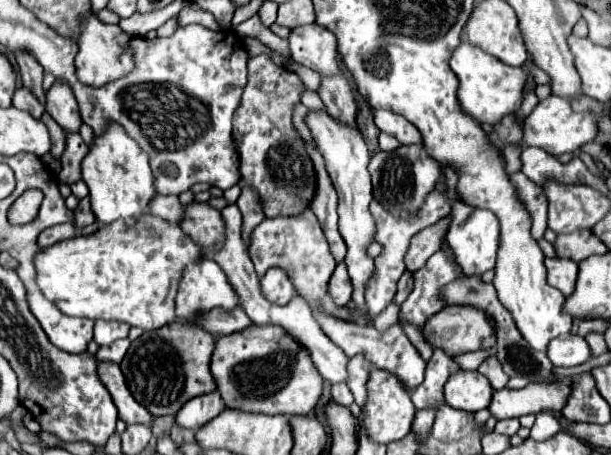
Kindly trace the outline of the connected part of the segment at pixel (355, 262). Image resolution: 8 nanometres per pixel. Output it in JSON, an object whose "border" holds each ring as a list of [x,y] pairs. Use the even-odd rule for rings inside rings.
{"border":[[[313,110],[305,116],[305,124],[311,130],[311,136],[317,144],[317,150],[321,152],[321,156],[325,158],[325,168],[329,172],[329,178],[337,190],[339,196],[339,232],[347,244],[347,268],[349,268],[349,276],[353,280],[355,292],[353,292],[353,302],[357,304],[355,314],[363,316],[367,314],[367,306],[365,306],[365,282],[371,278],[373,274],[373,258],[367,256],[367,246],[373,242],[375,236],[375,222],[373,216],[369,212],[369,202],[373,200],[371,194],[371,178],[367,172],[367,164],[371,160],[367,144],[361,138],[361,132],[351,128],[349,124],[339,124],[339,120],[331,118],[331,114],[327,114],[327,110]]]}

